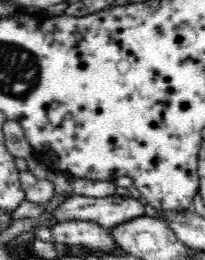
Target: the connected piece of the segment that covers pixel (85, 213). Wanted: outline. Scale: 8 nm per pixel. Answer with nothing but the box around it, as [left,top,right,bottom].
[48,192,146,228]

